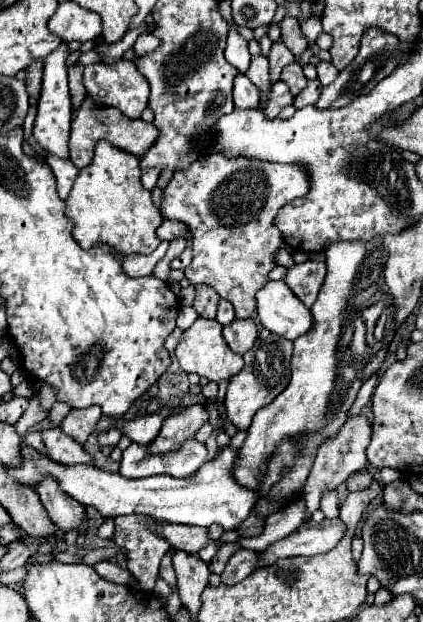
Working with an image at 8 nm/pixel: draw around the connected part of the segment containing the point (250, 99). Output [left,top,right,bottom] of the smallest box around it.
[234,74,260,108]

